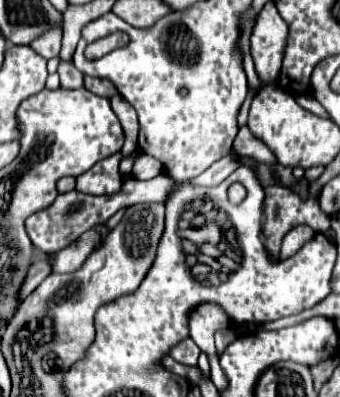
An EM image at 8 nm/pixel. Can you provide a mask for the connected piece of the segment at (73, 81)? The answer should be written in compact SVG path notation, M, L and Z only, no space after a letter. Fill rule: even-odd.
M60 62L58 76L62 88L82 88L82 74L76 70L76 66L72 66L72 62Z

